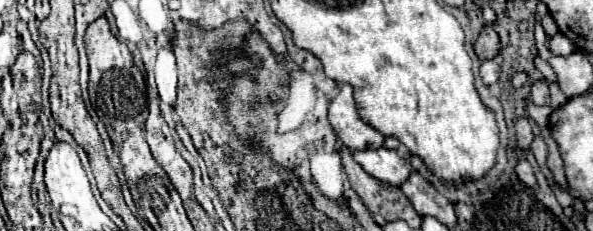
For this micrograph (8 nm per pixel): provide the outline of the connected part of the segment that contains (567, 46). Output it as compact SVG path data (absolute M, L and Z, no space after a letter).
M555 34L555 36L551 38L551 42L549 42L549 50L551 50L553 54L571 54L571 52L575 50L575 46L573 46L573 42L571 42L567 36Z

